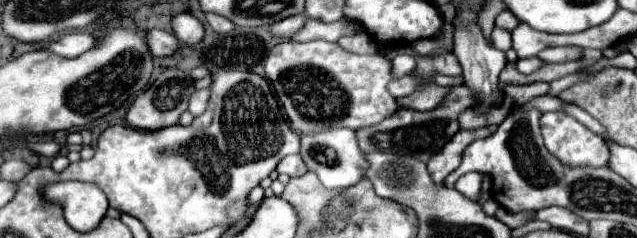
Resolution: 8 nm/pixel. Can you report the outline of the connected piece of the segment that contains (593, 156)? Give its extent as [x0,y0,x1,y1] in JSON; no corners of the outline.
[540,112,608,168]

